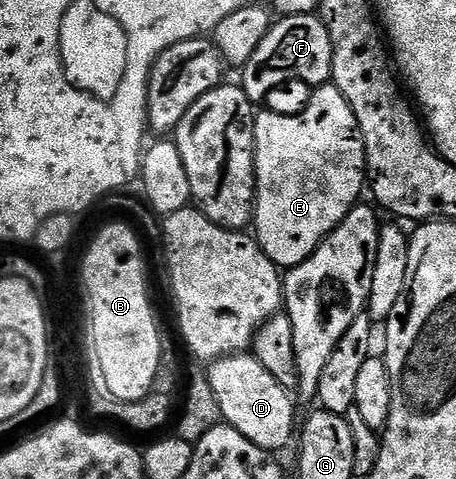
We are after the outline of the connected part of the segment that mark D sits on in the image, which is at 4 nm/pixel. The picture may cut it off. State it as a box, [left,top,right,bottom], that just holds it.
[205,352,297,452]

